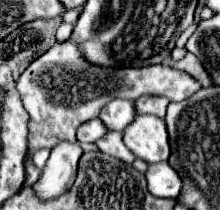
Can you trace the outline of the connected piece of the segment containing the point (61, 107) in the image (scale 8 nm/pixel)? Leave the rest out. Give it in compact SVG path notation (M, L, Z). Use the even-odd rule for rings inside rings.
M72 39L62 41L62 43L54 43L44 55L40 55L36 61L32 61L28 65L28 69L20 75L20 79L16 81L16 89L22 97L24 109L30 115L30 123L28 123L28 157L25 160L26 178L24 185L32 186L40 178L40 171L32 162L32 153L46 147L52 149L56 143L60 141L76 141L76 127L86 123L88 119L98 117L100 109L110 103L112 99L120 97L120 99L130 99L136 101L142 95L162 95L168 97L170 101L184 101L188 99L194 91L198 91L202 85L192 79L188 73L180 71L180 69L172 69L168 65L148 65L148 67L96 67L88 61L84 61L84 55L80 55L80 47L76 47L76 43L72 43Z

